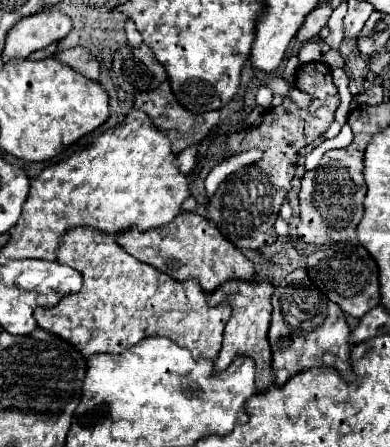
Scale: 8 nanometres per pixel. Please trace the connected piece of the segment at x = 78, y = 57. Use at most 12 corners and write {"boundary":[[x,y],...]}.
{"boundary":[[84,47],[60,51],[56,59],[98,81],[100,65]]}

